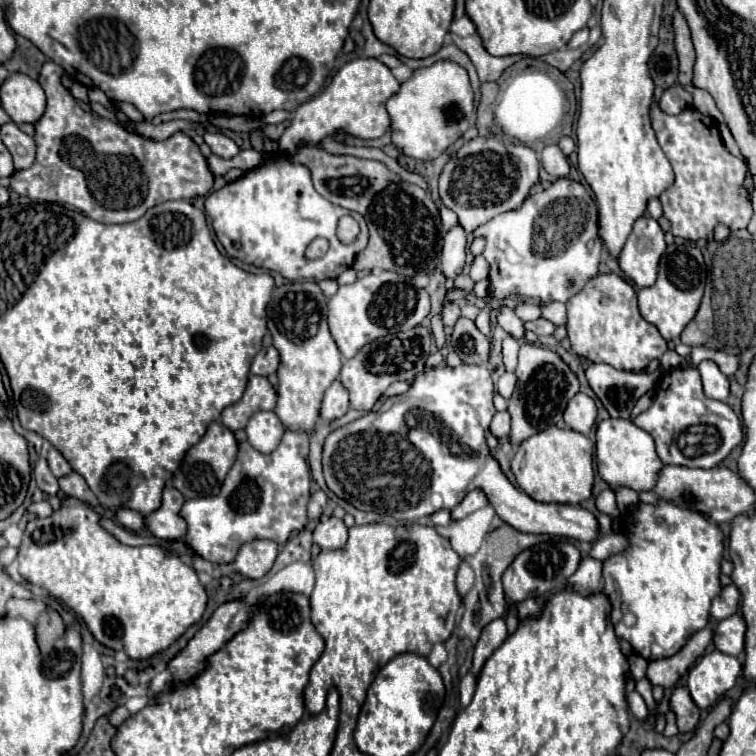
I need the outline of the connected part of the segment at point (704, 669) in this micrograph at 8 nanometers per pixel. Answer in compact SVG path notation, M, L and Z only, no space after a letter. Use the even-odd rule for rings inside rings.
M718 650L704 654L688 674L688 690L700 710L708 710L716 704L726 690L736 684L742 672L742 664L736 656L722 654Z

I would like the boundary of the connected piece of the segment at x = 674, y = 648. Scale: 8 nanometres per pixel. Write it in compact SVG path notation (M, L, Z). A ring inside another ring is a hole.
M660 500L656 506L640 504L638 510L628 516L626 532L628 532L630 548L616 556L610 556L604 562L604 588L602 590L604 594L610 596L614 604L612 620L614 620L616 634L624 638L626 642L630 642L632 648L646 660L654 658L650 652L650 644L662 646L664 652L660 658L672 656L688 642L688 638L694 632L702 630L708 624L712 598L718 596L722 590L718 576L720 576L720 560L722 560L722 550L724 550L724 536L718 530L718 526L708 522L702 514L692 514L692 510L684 510L680 506L672 506L670 502L660 502ZM614 584L618 584L618 590L620 590L620 604L624 602L636 618L634 626L626 626L622 620L622 608L620 604L616 604Z

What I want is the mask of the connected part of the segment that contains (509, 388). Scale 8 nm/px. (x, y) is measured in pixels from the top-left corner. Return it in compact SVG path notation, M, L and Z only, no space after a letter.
M504 372L504 374L500 376L498 384L496 384L496 390L500 392L500 396L510 398L512 392L514 392L514 388L516 388L516 376L514 376L514 372Z

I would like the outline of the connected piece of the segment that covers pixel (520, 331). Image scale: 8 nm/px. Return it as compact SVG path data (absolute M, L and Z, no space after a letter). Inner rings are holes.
M500 306L498 324L500 324L510 336L514 336L516 340L524 338L524 332L526 332L526 330L524 330L524 322L514 314L512 308L508 308L508 306Z

